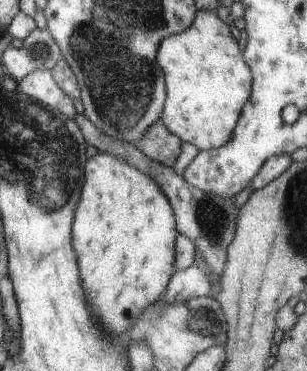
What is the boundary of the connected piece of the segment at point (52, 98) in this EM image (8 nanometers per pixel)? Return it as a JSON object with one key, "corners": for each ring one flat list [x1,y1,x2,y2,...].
{"corners":[[52,70,33,71,18,81,19,91,47,107,53,107,67,115,69,119,75,119,77,111,73,106,74,100,65,95,59,85,53,79]]}

